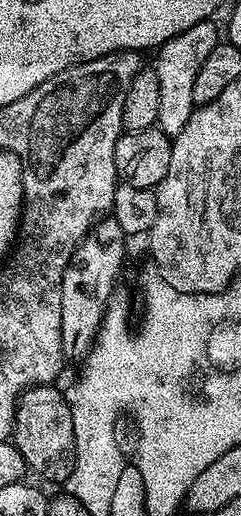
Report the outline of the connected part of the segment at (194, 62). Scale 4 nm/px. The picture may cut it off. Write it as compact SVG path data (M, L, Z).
M201 20L196 26L188 26L184 34L176 34L162 47L157 49L158 64L153 65L154 72L160 82L160 114L158 115L157 127L168 137L175 137L188 126L188 118L196 107L192 98L192 82L196 82L196 74L200 66L204 66L204 58L212 54L212 50L220 43L220 28L210 20Z

